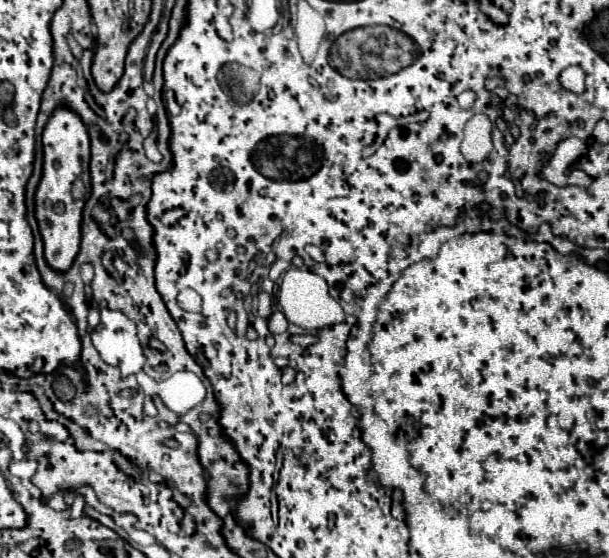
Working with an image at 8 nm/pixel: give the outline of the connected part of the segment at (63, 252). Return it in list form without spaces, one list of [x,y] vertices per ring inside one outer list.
[[[57,107],[43,131],[43,177],[35,193],[35,217],[45,243],[45,259],[57,271],[67,271],[79,253],[83,207],[87,199],[75,199],[73,185],[81,179],[83,185],[89,187],[89,145],[89,133],[81,117],[69,107]]]

